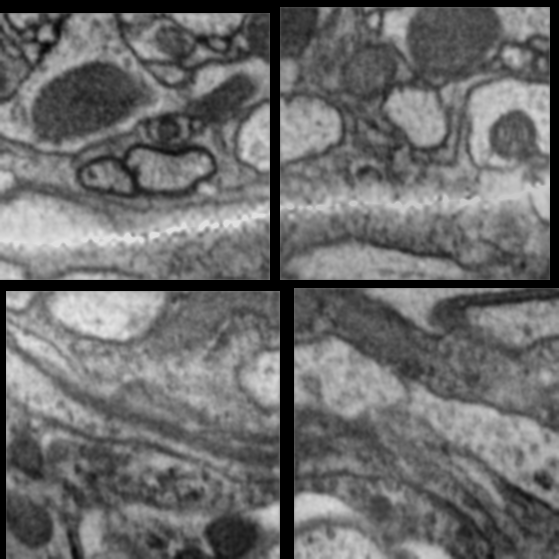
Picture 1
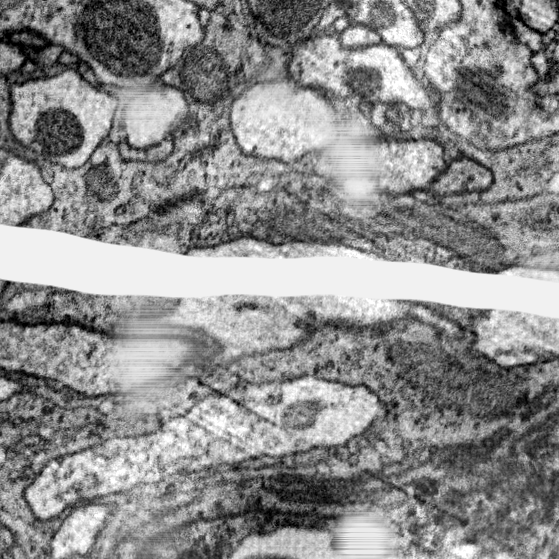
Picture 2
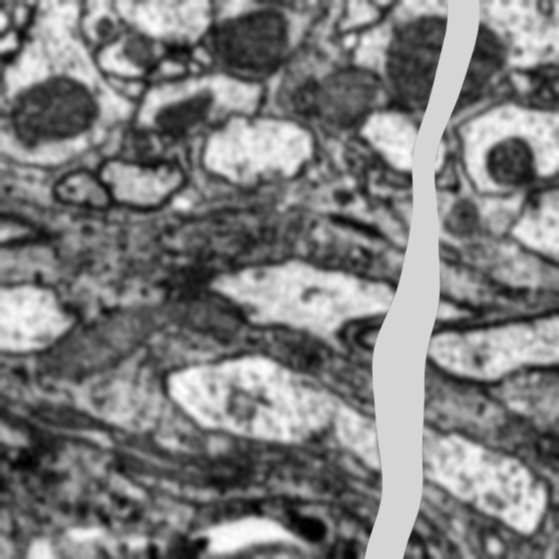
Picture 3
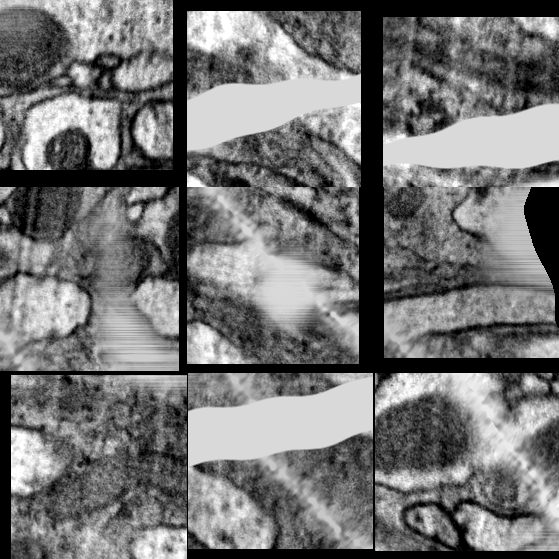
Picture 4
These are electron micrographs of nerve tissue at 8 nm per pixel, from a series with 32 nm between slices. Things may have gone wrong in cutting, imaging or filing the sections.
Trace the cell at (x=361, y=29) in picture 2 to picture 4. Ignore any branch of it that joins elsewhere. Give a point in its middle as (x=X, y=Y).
(x=529, y=384)

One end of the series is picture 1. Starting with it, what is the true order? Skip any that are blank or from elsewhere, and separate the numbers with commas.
1, 4, 3, 2

